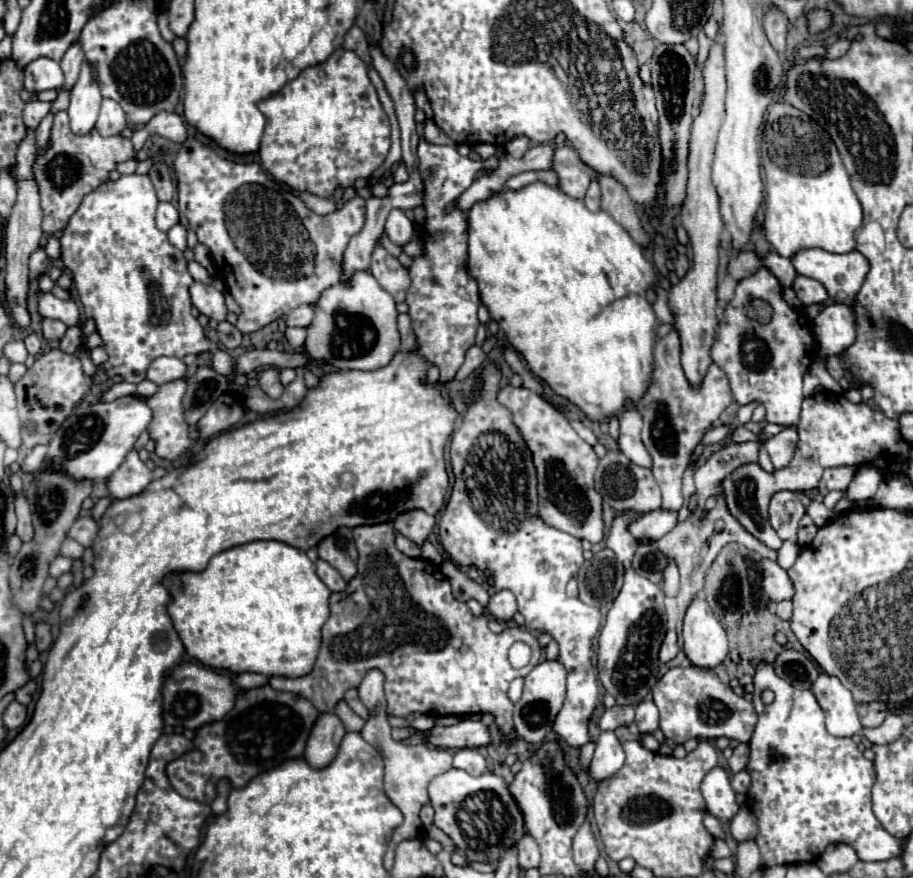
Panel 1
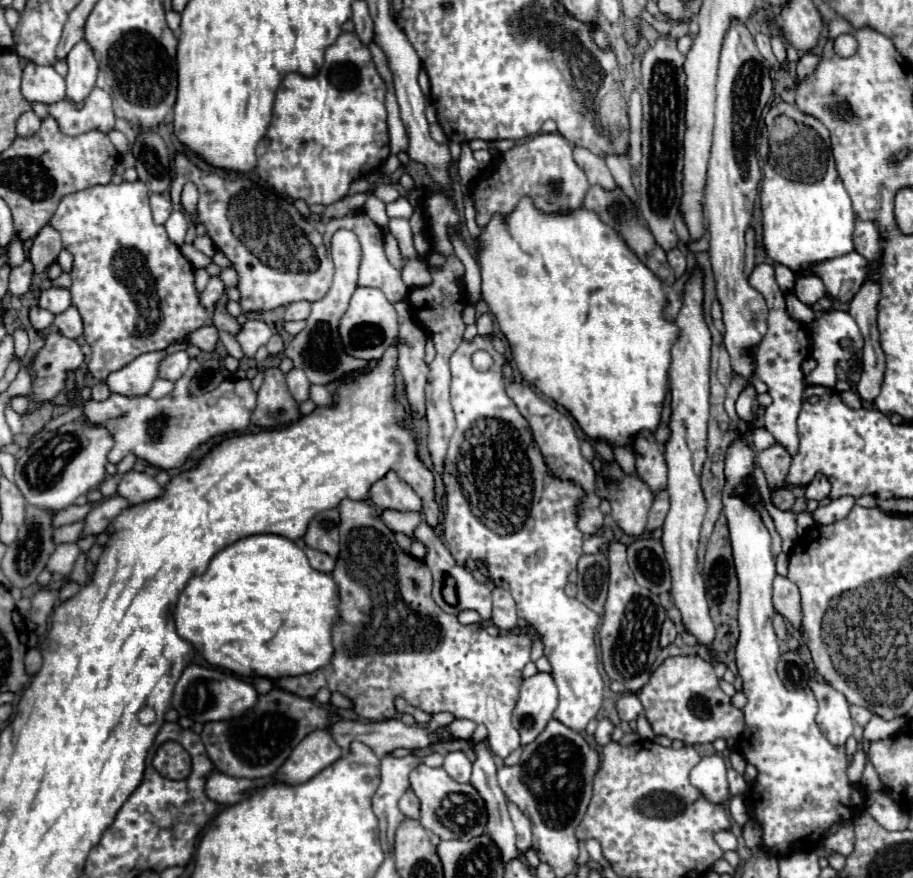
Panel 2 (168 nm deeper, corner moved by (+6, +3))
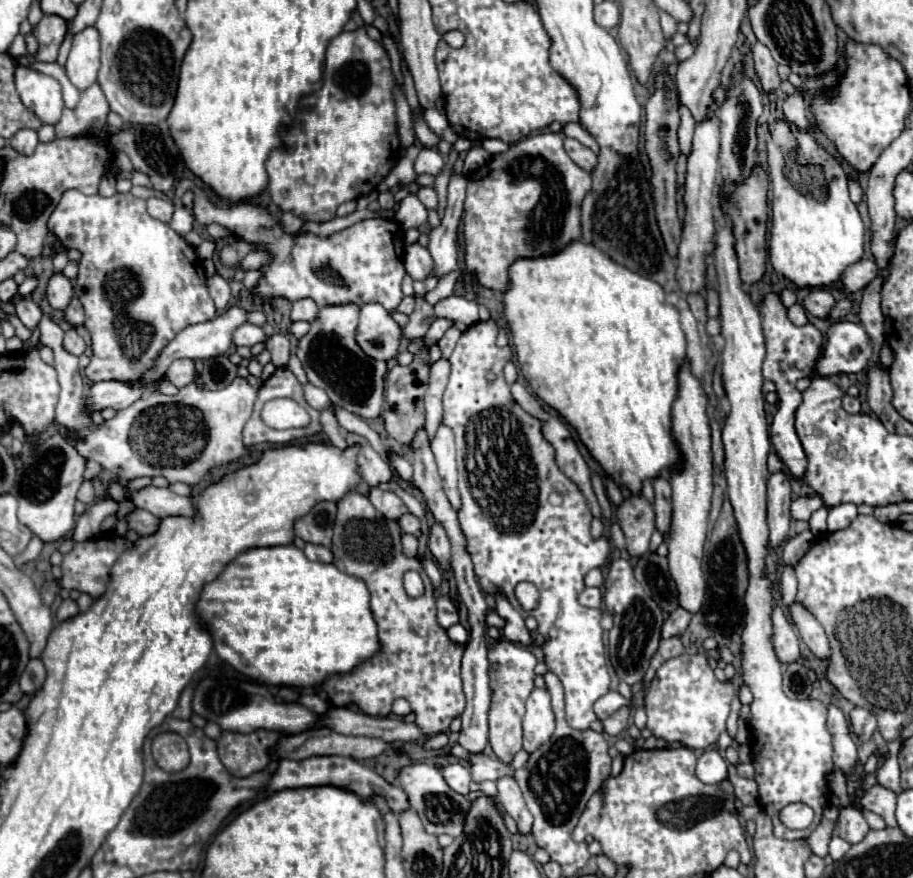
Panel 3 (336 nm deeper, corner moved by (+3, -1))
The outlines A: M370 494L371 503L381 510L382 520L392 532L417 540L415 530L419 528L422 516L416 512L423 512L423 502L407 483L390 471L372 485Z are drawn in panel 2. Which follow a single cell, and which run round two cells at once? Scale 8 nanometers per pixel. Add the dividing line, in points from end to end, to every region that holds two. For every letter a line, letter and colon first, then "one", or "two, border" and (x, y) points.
A: two, border (381, 511), (398, 511), (415, 512)

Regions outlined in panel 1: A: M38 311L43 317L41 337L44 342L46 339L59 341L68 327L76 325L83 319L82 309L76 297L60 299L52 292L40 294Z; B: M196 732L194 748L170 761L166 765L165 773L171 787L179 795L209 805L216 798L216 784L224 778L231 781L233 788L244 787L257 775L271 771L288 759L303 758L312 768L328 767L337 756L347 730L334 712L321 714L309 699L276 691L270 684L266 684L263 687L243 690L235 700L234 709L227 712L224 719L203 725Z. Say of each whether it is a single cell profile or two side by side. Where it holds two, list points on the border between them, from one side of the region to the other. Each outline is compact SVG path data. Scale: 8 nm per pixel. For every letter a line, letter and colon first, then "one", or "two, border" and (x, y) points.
A: two, border (43, 318), (60, 320), (67, 327)
B: two, border (321, 714), (315, 720), (307, 736), (302, 754), (303, 757)

